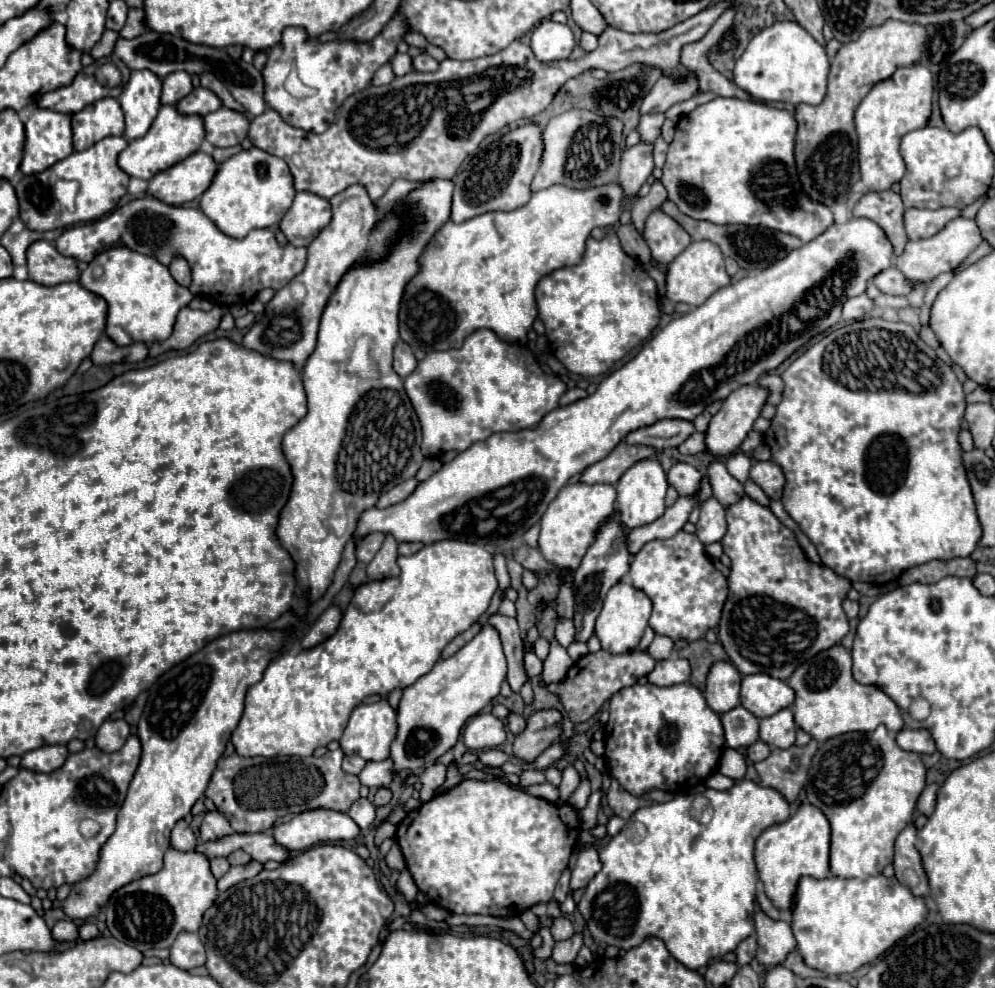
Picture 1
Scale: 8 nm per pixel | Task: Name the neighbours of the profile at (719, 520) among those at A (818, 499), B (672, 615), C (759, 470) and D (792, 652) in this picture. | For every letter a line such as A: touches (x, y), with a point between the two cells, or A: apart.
A: apart
B: touches (699, 539)
C: apart
D: touches (726, 523)

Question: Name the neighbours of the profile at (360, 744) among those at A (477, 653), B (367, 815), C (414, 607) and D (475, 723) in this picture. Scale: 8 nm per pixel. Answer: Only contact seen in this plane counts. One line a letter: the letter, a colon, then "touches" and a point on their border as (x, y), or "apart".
A: touches (396, 733)
B: apart
C: touches (348, 720)
D: apart

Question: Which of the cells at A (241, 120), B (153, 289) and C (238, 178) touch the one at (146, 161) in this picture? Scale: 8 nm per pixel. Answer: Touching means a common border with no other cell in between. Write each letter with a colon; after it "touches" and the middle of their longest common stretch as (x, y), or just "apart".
A: touches (204, 129)
B: apart
C: apart

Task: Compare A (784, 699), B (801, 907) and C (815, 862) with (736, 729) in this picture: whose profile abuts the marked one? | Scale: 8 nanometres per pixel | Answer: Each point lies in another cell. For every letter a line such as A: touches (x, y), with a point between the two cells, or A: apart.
A: touches (750, 711)
B: apart
C: apart

